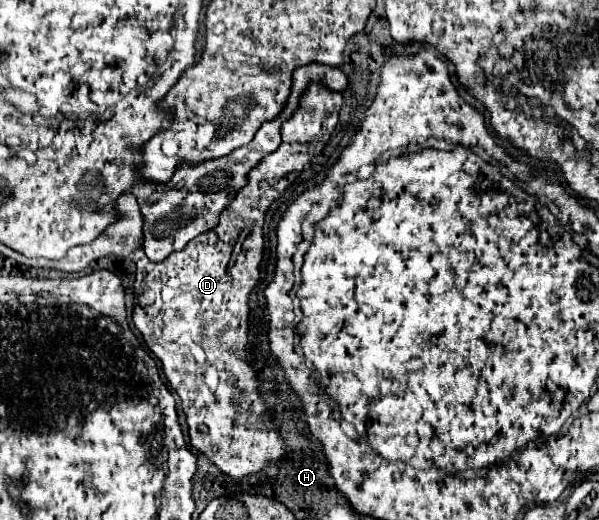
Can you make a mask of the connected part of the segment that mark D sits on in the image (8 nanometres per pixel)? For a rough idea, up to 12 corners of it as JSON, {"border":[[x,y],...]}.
{"border":[[309,89],[217,229],[153,263],[133,323],[189,443],[233,479],[289,455],[245,355],[265,213],[345,99]]}

